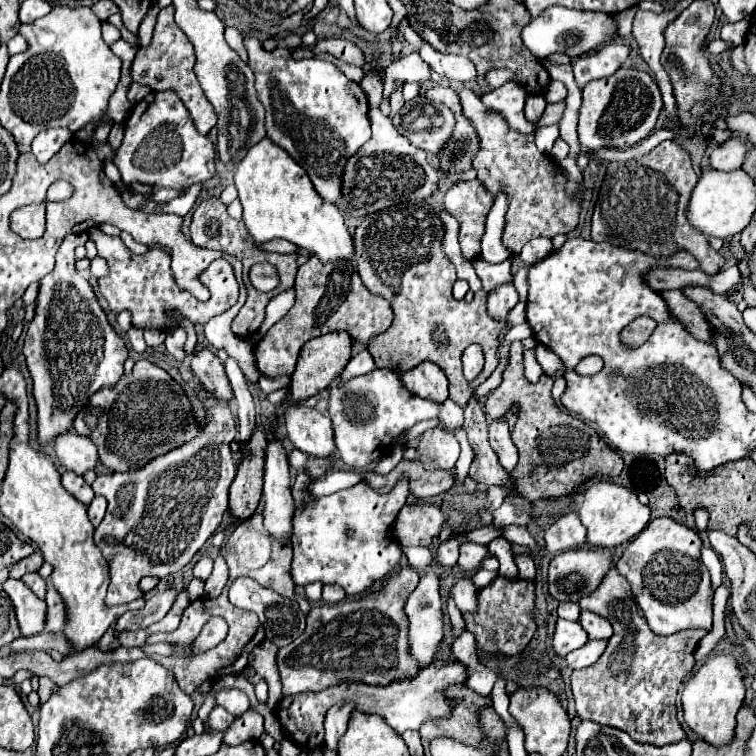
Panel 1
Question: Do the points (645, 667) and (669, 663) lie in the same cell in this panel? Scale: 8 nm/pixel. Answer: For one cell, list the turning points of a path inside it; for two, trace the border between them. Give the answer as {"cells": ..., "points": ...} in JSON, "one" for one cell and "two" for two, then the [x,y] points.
{"cells":"one","points":[[660,653],[674,658]]}

